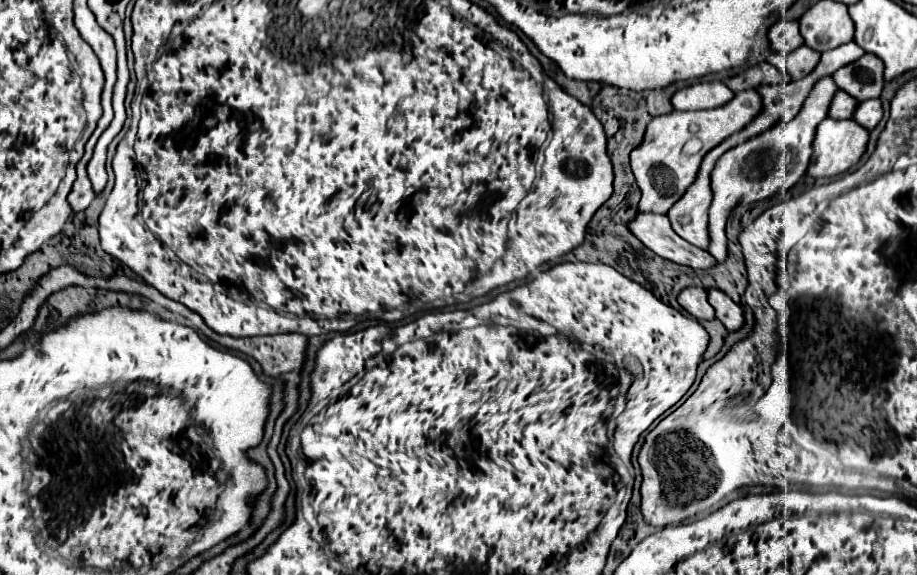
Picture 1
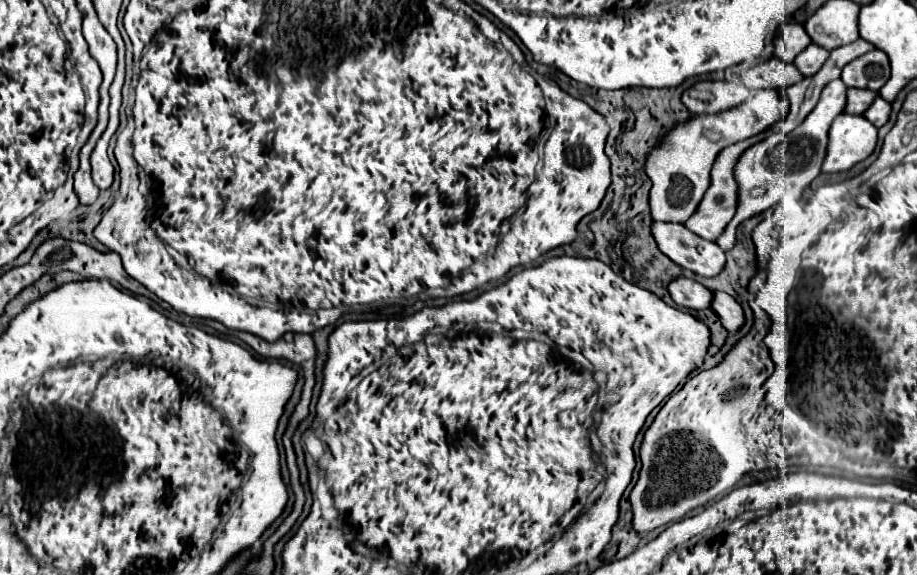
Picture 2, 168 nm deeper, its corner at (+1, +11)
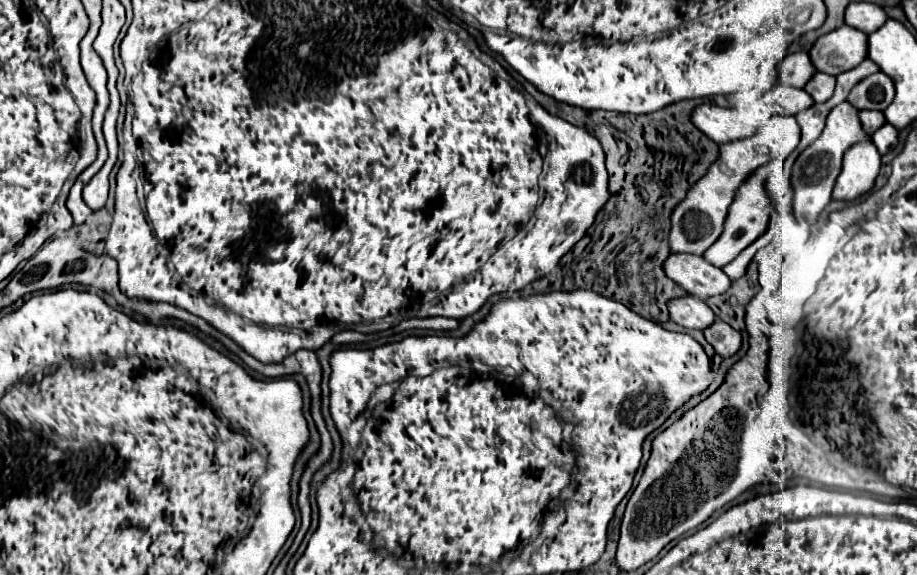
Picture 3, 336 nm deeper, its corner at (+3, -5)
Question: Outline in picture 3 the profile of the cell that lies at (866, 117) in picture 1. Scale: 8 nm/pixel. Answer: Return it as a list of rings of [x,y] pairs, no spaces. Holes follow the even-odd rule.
[[[885,124],[885,126],[881,126],[871,138],[873,138],[873,144],[877,146],[877,150],[879,150],[881,154],[887,154],[893,146],[897,146],[899,132],[897,132],[897,128],[893,128],[891,124]]]

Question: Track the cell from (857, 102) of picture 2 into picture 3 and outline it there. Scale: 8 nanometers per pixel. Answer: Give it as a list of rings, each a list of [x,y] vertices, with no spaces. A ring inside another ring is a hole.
[[[861,110],[859,118],[861,118],[861,124],[867,134],[873,134],[877,128],[881,128],[887,122],[883,112],[877,112],[877,110]]]

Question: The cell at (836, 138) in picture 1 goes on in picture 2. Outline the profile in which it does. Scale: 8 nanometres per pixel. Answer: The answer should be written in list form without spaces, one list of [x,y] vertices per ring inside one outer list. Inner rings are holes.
[[[839,114],[829,128],[823,172],[843,172],[865,160],[877,144],[877,128],[865,116]]]

